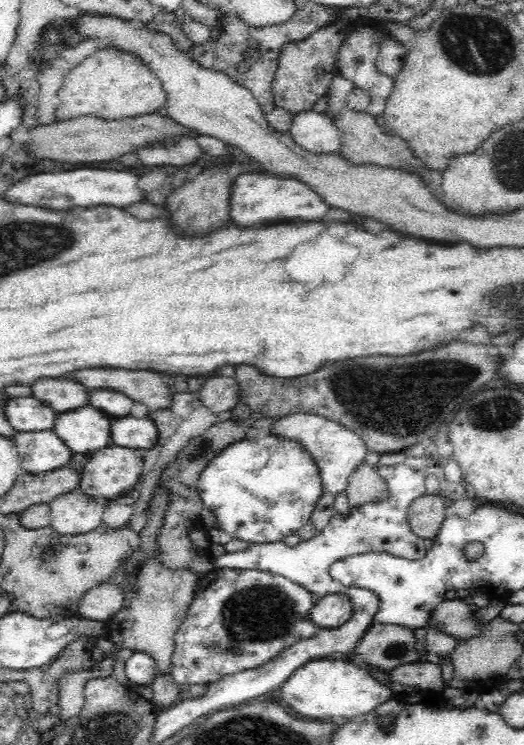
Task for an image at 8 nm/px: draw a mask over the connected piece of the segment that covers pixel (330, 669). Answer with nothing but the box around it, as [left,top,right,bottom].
[282,657,395,718]

